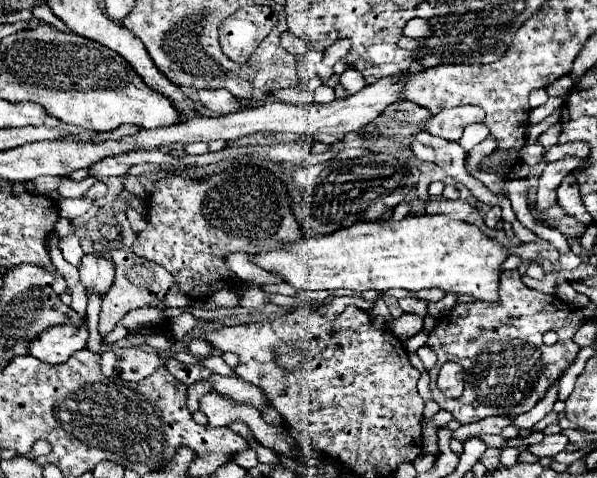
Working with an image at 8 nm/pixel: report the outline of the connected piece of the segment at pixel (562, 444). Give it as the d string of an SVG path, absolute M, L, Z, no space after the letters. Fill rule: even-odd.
M553 434L553 436L545 436L543 442L539 444L531 444L527 446L527 450L541 458L541 456L555 456L557 452L563 452L567 448L567 438L563 434Z

